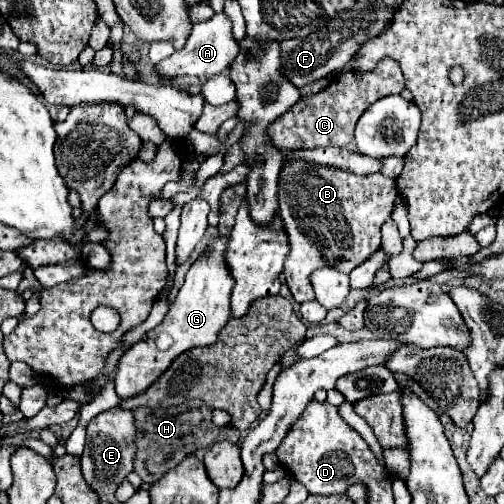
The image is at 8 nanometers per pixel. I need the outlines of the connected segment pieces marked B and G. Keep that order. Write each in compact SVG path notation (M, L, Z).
M301 158L283 162L277 188L277 200L281 204L279 216L289 242L283 274L295 302L315 300L309 282L309 274L315 268L331 266L341 272L351 272L379 250L381 226L391 216L395 196L395 180L383 174L355 176L347 170Z
M217 236L211 244L211 248L205 252L203 258L199 258L191 270L185 276L185 284L181 286L175 302L171 304L165 320L145 334L143 340L131 346L121 360L119 360L119 372L115 380L115 390L119 398L131 398L139 392L145 392L169 366L171 362L195 348L195 346L209 346L217 342L219 332L229 320L229 296L233 288L231 274L227 272L227 266L223 264L223 248L227 248L227 238Z

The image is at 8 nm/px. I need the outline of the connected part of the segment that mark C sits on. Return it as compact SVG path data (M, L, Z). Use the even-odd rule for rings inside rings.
M383 58L373 72L347 70L341 72L323 92L301 98L287 116L281 116L271 124L271 140L283 150L313 150L325 146L347 146L353 140L353 128L375 100L387 94L401 94L405 78L399 64L393 58Z

